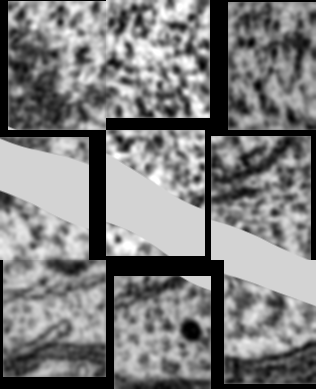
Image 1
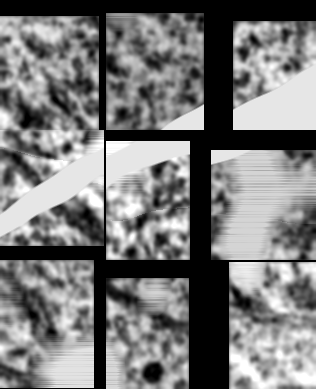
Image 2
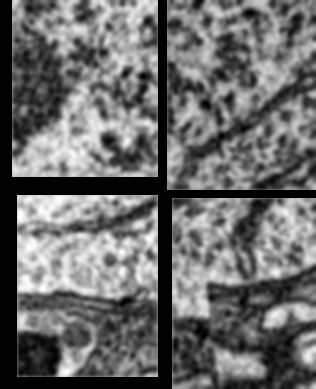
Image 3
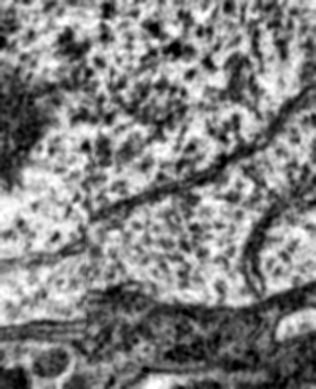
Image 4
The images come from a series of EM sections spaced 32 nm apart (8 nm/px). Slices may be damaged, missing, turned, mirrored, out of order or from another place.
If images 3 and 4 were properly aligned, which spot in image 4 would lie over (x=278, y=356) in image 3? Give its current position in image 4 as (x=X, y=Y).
(x=292, y=362)

